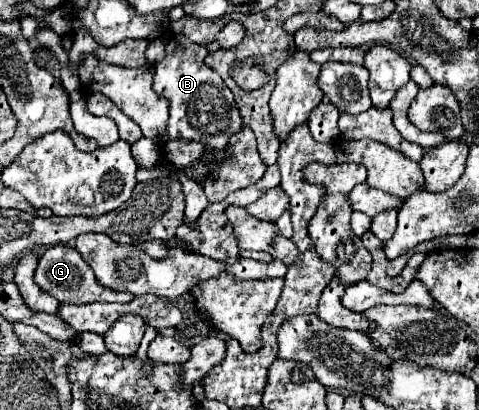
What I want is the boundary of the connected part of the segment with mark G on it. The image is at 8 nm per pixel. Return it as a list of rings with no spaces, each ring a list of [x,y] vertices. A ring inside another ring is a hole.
[[[56,244],[50,246],[38,260],[38,268],[34,272],[34,282],[46,290],[50,296],[54,296],[60,304],[90,304],[90,302],[108,302],[110,298],[122,298],[122,302],[132,300],[134,296],[130,294],[122,294],[122,292],[114,292],[114,290],[106,290],[104,286],[98,286],[94,272],[90,270],[90,266],[86,266],[86,262],[82,260],[82,256],[78,254],[76,248],[68,246],[68,244]]]

